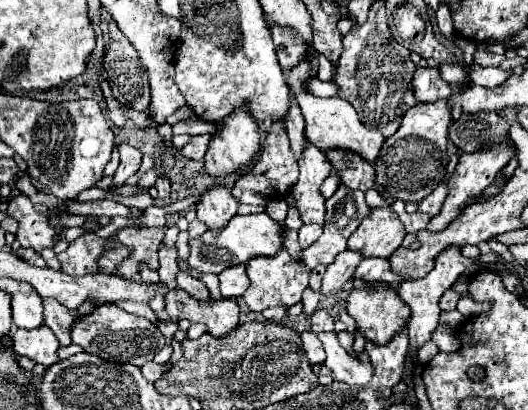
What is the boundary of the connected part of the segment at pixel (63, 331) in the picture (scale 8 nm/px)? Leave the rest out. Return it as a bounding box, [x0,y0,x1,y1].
[44,299,76,345]

